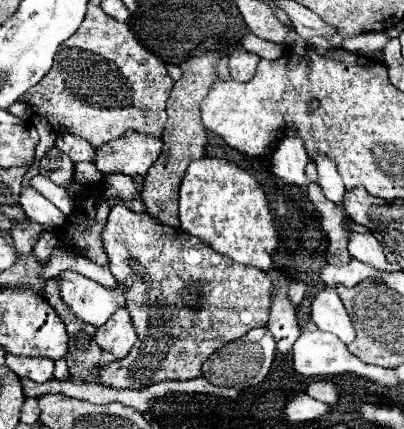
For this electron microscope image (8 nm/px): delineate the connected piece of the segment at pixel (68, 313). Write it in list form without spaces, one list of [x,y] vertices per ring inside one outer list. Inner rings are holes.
[[[48,280],[44,286],[46,300],[54,306],[54,310],[60,314],[62,322],[66,324],[68,332],[68,354],[66,364],[74,380],[90,380],[90,372],[98,366],[102,350],[94,342],[96,328],[82,322],[74,312],[60,300],[60,286],[58,280]]]

